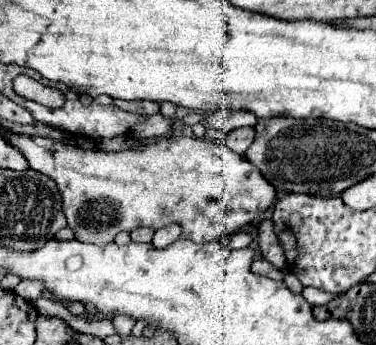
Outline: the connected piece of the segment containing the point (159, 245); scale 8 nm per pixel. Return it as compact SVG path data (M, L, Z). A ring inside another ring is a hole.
M168 225L168 227L162 227L162 229L158 229L158 231L154 233L152 245L154 245L156 249L164 249L164 247L168 247L170 243L174 243L174 241L180 237L180 233L182 233L180 225Z

